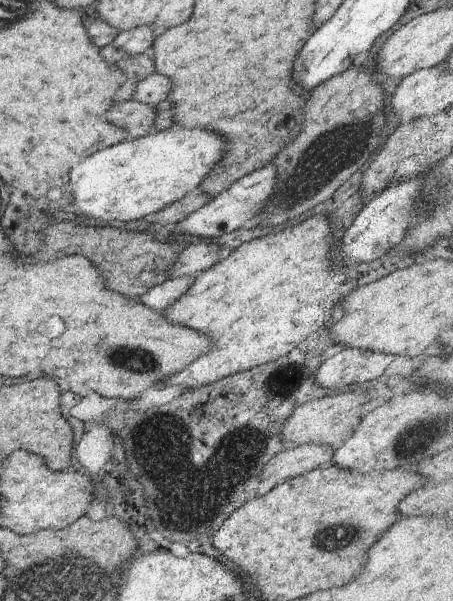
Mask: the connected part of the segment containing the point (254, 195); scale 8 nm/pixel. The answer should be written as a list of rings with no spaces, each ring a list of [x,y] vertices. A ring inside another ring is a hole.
[[[270,163],[261,169],[239,178],[220,194],[217,194],[206,206],[196,210],[194,214],[189,214],[184,222],[177,224],[174,232],[177,234],[188,234],[188,236],[198,236],[198,238],[220,238],[225,232],[229,233],[236,230],[247,220],[254,218],[270,200],[270,196],[276,190],[276,180],[278,180],[278,170],[276,164]]]

